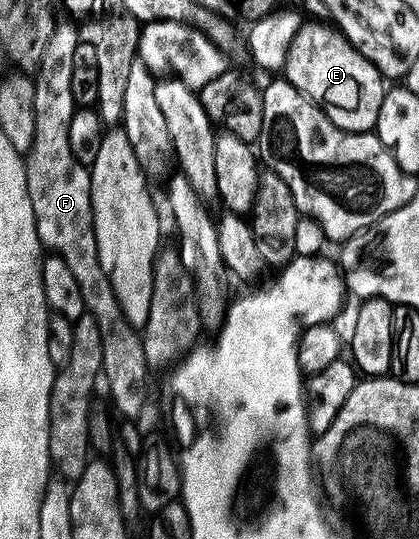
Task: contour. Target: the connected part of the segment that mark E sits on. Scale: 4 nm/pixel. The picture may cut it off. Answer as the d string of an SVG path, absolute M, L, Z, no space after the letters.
M302 22L297 27L287 49L284 78L288 79L292 87L299 89L306 97L313 100L339 129L373 131L379 121L379 108L383 106L383 97L387 90L386 80L380 69L363 53L355 50L336 26L325 23Z

